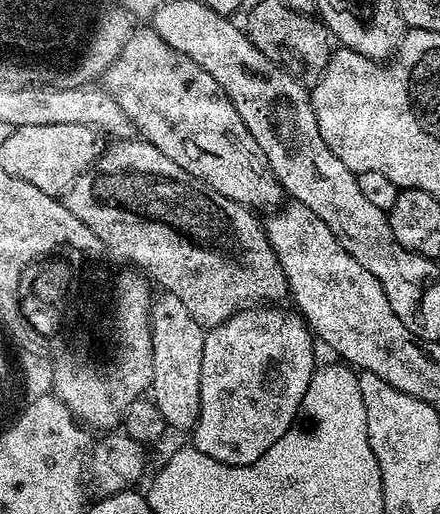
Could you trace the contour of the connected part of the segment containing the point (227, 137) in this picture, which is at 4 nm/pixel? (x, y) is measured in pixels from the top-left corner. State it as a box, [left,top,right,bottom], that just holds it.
[106,27,284,214]

